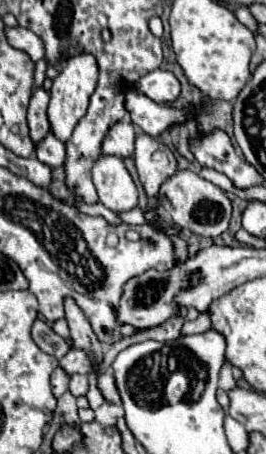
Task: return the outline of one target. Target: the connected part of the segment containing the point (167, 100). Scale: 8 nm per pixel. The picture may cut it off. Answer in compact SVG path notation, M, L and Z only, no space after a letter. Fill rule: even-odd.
M153 70L137 82L137 88L159 104L171 104L181 94L181 84L177 76L169 70Z

